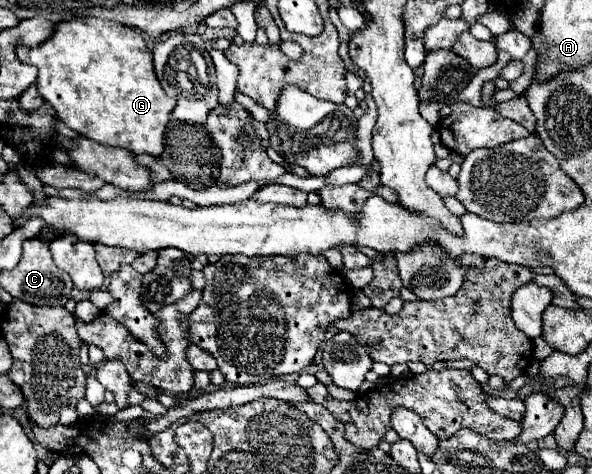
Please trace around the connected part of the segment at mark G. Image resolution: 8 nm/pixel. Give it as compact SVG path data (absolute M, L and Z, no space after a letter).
M72 18L56 26L52 38L44 44L26 50L18 48L18 58L24 64L32 64L38 68L38 92L50 102L56 110L56 116L72 130L80 132L80 136L90 138L104 146L118 146L132 154L150 154L160 156L164 150L164 130L170 122L170 112L176 106L176 100L168 98L154 74L152 54L136 28L120 26L112 20L100 18Z

